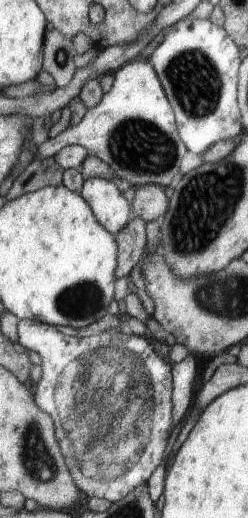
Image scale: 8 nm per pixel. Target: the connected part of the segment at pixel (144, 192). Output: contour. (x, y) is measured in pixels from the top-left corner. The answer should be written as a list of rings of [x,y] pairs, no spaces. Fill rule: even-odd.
[[[140,185],[135,191],[135,198],[132,202],[133,217],[142,218],[145,223],[159,220],[167,213],[170,200],[165,194],[166,188],[159,185]]]

